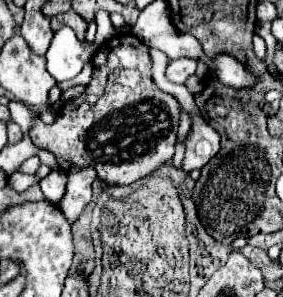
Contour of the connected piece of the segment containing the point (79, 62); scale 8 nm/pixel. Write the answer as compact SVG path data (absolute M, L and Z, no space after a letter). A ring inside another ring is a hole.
M61 27L49 45L49 51L45 53L47 59L47 71L55 81L67 81L73 79L85 63L89 63L93 43L81 43L71 27Z

